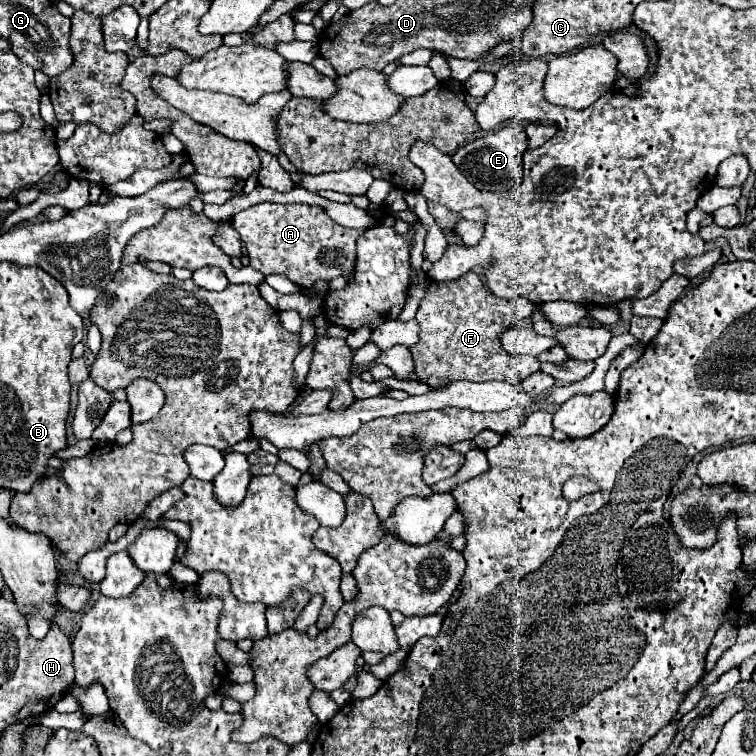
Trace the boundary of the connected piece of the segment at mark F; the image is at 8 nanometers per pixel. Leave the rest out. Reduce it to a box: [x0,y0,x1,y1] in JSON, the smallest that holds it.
[412,271,540,389]

